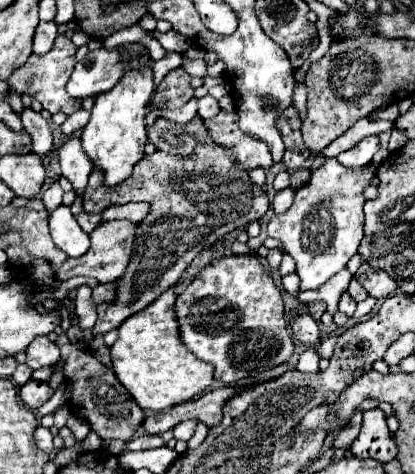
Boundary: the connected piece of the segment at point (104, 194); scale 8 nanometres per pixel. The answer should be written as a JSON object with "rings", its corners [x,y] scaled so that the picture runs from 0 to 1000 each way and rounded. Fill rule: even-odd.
{"rings":[[[477,241],[443,262],[443,274],[472,291],[472,312],[458,329],[414,329],[386,316],[352,325],[318,359],[318,371],[280,397],[251,392],[251,363],[227,354],[202,401],[202,443],[212,451],[241,451],[241,435],[265,430],[352,426],[361,435],[357,456],[328,477],[323,532],[308,565],[280,591],[280,633],[270,641],[236,641],[236,675],[222,692],[231,705],[222,738],[260,776],[270,772],[265,738],[246,717],[260,696],[284,692],[308,667],[337,658],[390,616],[414,608],[463,544],[492,523],[535,506],[549,489],[627,464],[651,439],[641,405],[602,380],[598,363],[569,354],[569,329],[559,329],[559,316],[511,304],[511,287],[501,287],[501,270],[492,270],[492,253]],[[569,363],[578,363],[573,376],[559,376]],[[337,519],[347,519],[347,532],[333,532]]]}

